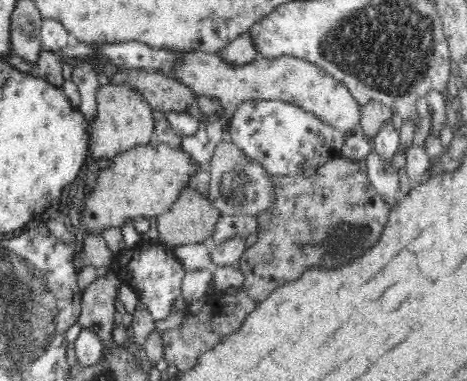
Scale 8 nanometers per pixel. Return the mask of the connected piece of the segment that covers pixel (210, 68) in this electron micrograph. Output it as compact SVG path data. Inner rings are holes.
M200 51L181 52L176 53L172 57L172 62L167 67L163 67L163 75L193 89L198 96L205 95L207 97L221 98L221 108L227 112L227 118L231 117L231 113L235 111L237 103L241 103L243 98L267 97L283 98L286 101L299 103L308 111L321 115L324 121L335 125L342 132L358 130L362 119L362 105L357 102L357 98L351 94L351 89L347 87L343 80L336 79L334 76L327 74L327 71L321 66L298 57L279 56L271 59L257 57L249 65L245 65L245 67L231 67L230 65L225 65L218 58L217 54Z

